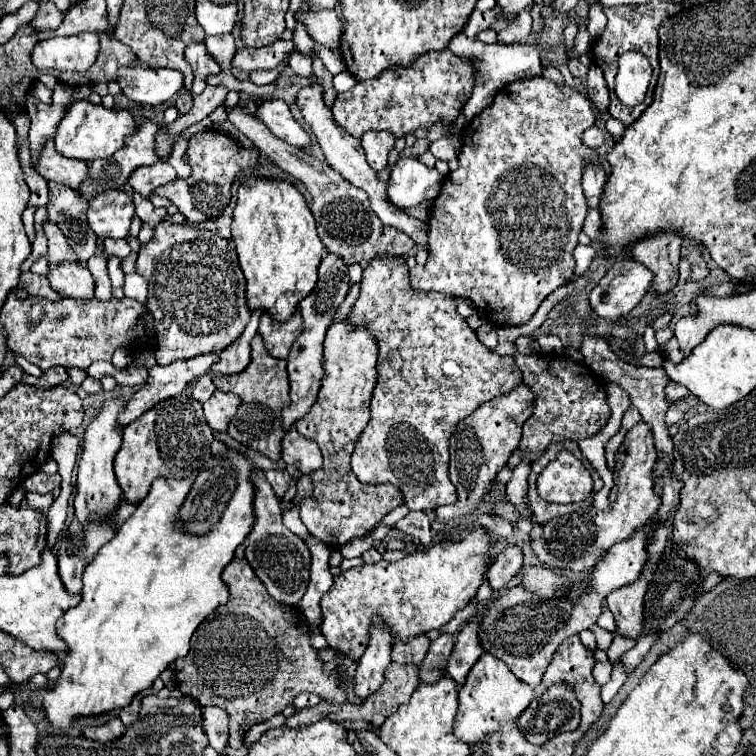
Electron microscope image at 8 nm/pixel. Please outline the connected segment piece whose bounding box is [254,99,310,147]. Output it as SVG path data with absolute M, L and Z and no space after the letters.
M278 99L260 101L254 115L278 139L282 139L282 141L286 141L290 145L296 145L296 147L306 147L308 145L308 141L310 141L308 133L294 121L294 117L288 111L288 105L284 101L278 101Z

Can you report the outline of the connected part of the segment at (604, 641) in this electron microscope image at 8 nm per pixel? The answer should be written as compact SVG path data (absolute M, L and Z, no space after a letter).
M596 623L590 627L590 631L596 635L596 641L598 641L598 647L600 649L608 649L610 647L610 643L612 643L612 633L608 633L608 631L604 631L602 627L598 627Z

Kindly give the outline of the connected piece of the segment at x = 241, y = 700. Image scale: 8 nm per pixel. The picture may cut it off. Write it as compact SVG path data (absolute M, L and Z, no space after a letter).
M234 559L222 579L230 587L230 603L218 607L194 631L190 653L176 659L176 683L202 707L218 705L230 715L230 747L242 747L240 725L282 713L302 691L310 691L330 705L348 701L346 671L324 671L320 651L310 645L308 621L296 607L272 599L246 559Z

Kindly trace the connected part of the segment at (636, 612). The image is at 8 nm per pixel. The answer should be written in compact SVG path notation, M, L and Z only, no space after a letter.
M640 577L634 583L616 589L606 599L608 609L616 617L618 633L624 637L636 639L642 635L642 599L644 599L646 587L648 587L648 581Z

